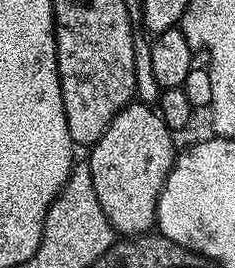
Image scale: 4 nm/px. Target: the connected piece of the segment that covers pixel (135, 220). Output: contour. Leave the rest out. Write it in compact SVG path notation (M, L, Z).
M133 101L126 105L108 124L104 136L95 142L89 151L88 163L91 168L92 183L95 184L97 199L115 231L122 236L137 236L147 233L155 225L158 217L158 197L168 180L168 172L174 166L176 149L175 135L166 127L162 115L153 105Z

